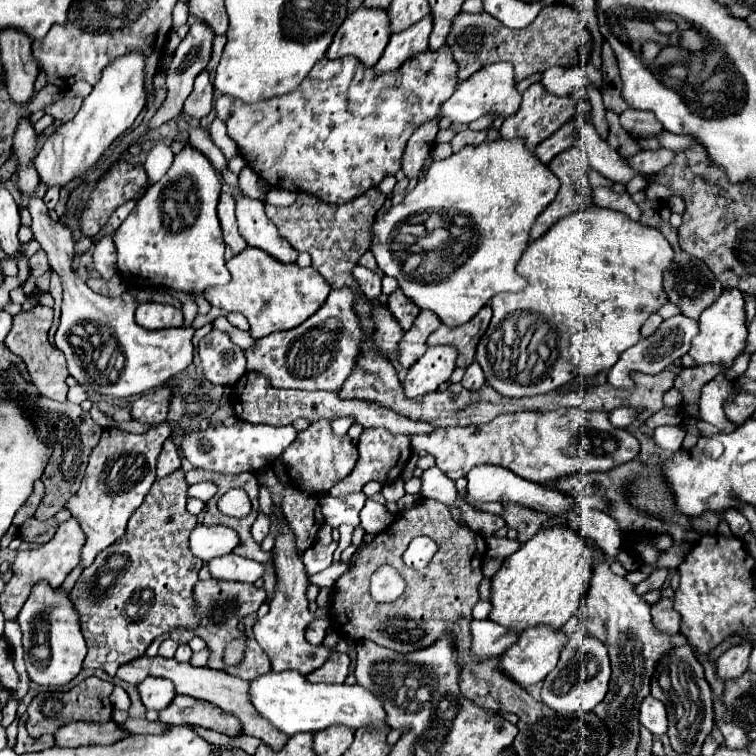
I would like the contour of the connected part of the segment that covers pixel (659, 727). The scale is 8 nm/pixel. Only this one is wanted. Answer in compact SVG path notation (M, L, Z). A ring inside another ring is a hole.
M647 696L641 704L641 710L639 710L639 722L655 736L663 736L669 728L669 722L667 722L667 714L665 714L665 706L661 704L661 700L653 698L653 696Z

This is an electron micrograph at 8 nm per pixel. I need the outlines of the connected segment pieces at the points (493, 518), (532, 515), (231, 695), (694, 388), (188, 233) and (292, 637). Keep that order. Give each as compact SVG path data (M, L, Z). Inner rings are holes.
M461 498L457 500L457 506L463 510L463 518L465 518L467 526L469 526L473 532L477 532L477 534L481 534L481 536L485 536L485 538L491 536L495 530L499 530L499 528L505 526L505 520L503 520L501 516L489 514L489 512L477 512L477 510L469 508L467 504L463 504Z
M507 506L503 518L507 520L507 524L511 524L511 528L519 530L519 540L525 542L533 536L533 532L537 532L541 528L541 524L545 524L551 514L541 514L529 508L521 508L521 506Z
M141 656L129 664L123 664L119 670L117 670L117 676L125 682L131 682L131 684L139 684L141 680L145 680L147 676L159 676L159 678L167 678L175 684L175 692L177 694L185 694L185 696L191 696L191 698L197 698L197 700L205 700L205 702L211 702L215 706L219 706L223 712L229 712L231 716L237 716L237 720L241 720L243 724L243 732L245 734L251 734L251 736L257 736L261 738L267 746L271 746L273 750L279 750L283 748L283 744L287 742L287 736L283 732L279 732L277 728L273 728L273 724L269 724L263 716L257 714L257 710L253 708L251 700L249 700L249 694L247 694L247 680L241 680L241 678L235 678L235 676L229 676L227 672L217 672L217 670L211 670L207 666L191 666L189 662L187 664L181 664L177 662L175 658L161 658L161 656Z
M695 366L695 368L683 368L677 374L675 380L675 388L683 394L683 404L685 410L691 418L697 418L697 400L699 400L699 392L701 386L709 380L713 380L717 374L721 372L721 366Z
M185 146L169 172L147 188L113 236L121 278L133 286L167 286L189 294L227 284L231 276L225 266L225 242L217 216L219 192L221 180L211 162Z
M283 526L281 536L277 538L273 550L277 552L277 556L273 560L275 562L275 572L277 572L277 592L275 592L273 600L269 602L269 606L271 606L269 614L255 622L253 636L259 642L259 646L265 650L265 654L269 656L271 670L275 670L275 672L299 670L301 674L309 674L309 672L321 668L321 664L325 664L325 660L329 658L331 650L325 648L323 644L319 644L319 646L309 644L305 640L305 628L309 626L311 620L317 618L329 619L331 616L330 611L326 608L311 612L307 608L305 588L309 584L309 578L307 578L303 560L297 554L297 548L295 548L295 542L293 542L293 534L287 532L285 526Z

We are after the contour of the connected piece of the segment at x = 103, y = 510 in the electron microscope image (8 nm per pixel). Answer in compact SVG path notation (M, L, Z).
M167 422L153 426L145 434L131 434L119 428L105 428L99 444L89 456L89 464L79 490L69 498L67 508L79 520L87 544L81 552L81 564L93 564L95 556L125 534L129 516L143 504L157 474L155 464L163 442L171 436Z

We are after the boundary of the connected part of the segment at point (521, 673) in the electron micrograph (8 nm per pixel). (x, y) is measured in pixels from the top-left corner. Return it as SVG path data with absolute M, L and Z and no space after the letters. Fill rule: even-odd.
M537 626L537 628L527 628L519 640L505 650L503 660L501 660L501 670L511 676L515 682L519 682L521 686L529 686L535 684L539 680L543 680L547 676L549 670L553 670L557 666L559 660L559 652L565 646L565 640L569 640L569 634L563 632L561 628L547 628L547 626Z

